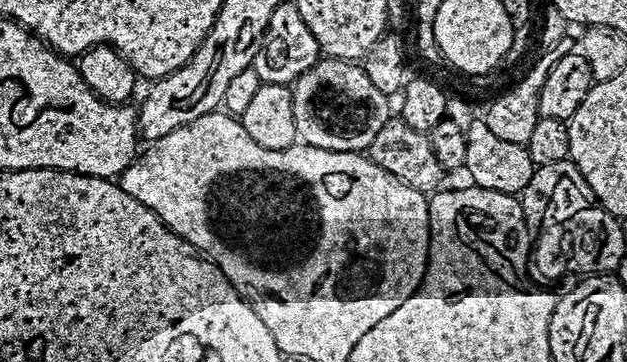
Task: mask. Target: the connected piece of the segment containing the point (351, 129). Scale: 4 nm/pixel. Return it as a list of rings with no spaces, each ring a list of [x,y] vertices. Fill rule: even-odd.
[[[325,56],[317,61],[310,71],[303,73],[291,86],[294,103],[294,127],[297,138],[310,147],[322,147],[326,151],[339,153],[359,153],[367,150],[368,145],[382,131],[384,124],[390,120],[388,113],[389,94],[378,91],[366,75],[363,64],[355,61],[343,61],[337,57]]]

